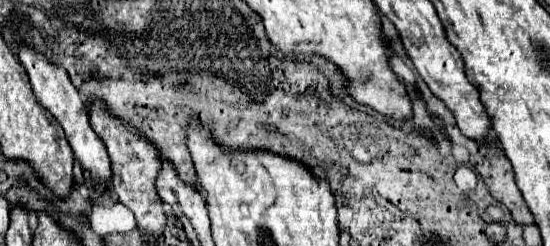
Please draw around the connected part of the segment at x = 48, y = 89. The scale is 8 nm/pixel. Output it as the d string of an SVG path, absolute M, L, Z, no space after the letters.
M20 44L18 46L18 58L20 62L24 64L28 76L30 76L30 84L32 84L32 90L34 90L34 96L38 98L38 102L52 112L52 116L60 122L60 126L64 128L66 132L66 138L72 146L72 152L76 156L76 160L80 162L80 166L84 170L90 172L90 176L94 178L98 190L106 188L106 176L110 176L110 160L108 160L108 152L106 152L106 146L102 144L100 136L92 130L90 126L90 118L88 118L88 110L86 110L86 102L82 100L80 92L74 88L74 84L70 82L70 76L68 72L48 60L40 50L36 50L36 46L32 44Z

